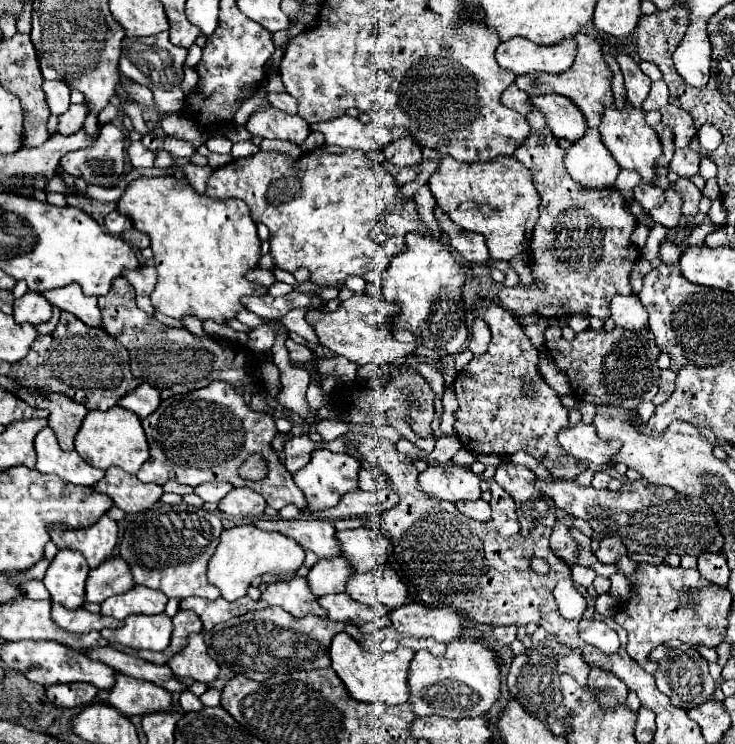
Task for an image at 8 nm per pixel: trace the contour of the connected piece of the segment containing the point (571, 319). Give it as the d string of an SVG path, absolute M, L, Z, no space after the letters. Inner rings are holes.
M571 314L571 316L567 316L567 324L573 328L573 332L583 332L585 328L589 328L589 316Z

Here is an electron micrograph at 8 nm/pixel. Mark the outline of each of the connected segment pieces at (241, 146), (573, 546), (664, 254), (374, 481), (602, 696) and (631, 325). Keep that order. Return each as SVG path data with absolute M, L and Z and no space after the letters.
M237 142L237 144L233 144L231 156L233 158L245 158L245 156L251 156L257 152L259 152L259 146L255 146L253 142Z
M557 520L555 526L553 526L551 546L553 546L553 552L555 552L563 562L567 562L569 566L575 564L575 560L577 560L577 542L569 536L569 528L567 528L561 520Z
M665 240L663 246L661 246L661 252L659 252L661 262L673 264L673 262L679 262L679 256L681 256L681 250L671 240Z
M361 468L359 470L359 488L379 490L385 486L385 476L379 468Z
M592 668L588 675L587 685L594 692L597 702L605 708L613 708L625 702L627 698L627 688L621 680L611 676L610 672L605 672L600 668Z
M635 294L615 296L609 304L609 310L615 326L627 328L627 330L641 330L647 326L647 312Z

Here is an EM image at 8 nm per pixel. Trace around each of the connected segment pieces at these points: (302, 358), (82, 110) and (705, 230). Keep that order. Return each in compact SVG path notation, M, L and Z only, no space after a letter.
M291 338L285 340L285 348L289 350L289 358L293 362L311 362L313 360L313 352L307 346L301 346L301 344L293 342Z
M71 104L69 110L59 116L57 132L77 132L77 130L81 130L85 116L87 116L85 104Z
M705 218L703 224L699 224L699 226L695 226L695 228L691 230L691 234L689 234L689 238L687 238L687 244L691 244L691 246L703 244L703 242L705 242L705 236L707 236L709 232L713 232L713 230L715 230L715 226L709 224L709 220Z

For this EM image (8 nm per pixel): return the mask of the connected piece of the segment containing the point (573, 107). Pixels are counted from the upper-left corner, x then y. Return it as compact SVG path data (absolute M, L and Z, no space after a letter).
M543 94L543 96L531 96L531 102L541 110L541 114L547 118L549 130L557 138L567 138L571 142L585 136L585 116L581 110L577 110L577 104L571 102L565 96L557 94Z

